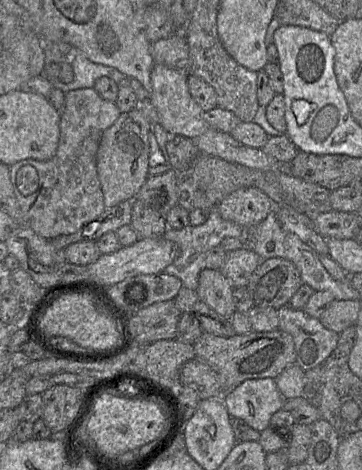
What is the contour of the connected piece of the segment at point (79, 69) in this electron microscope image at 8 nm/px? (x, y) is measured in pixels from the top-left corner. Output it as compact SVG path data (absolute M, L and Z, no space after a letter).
M76 50L70 58L70 64L74 71L74 80L71 83L63 83L59 79L54 79L51 82L54 88L64 93L82 88L93 88L96 80L100 77L108 77L117 84L126 78L117 69L94 63L85 54Z

